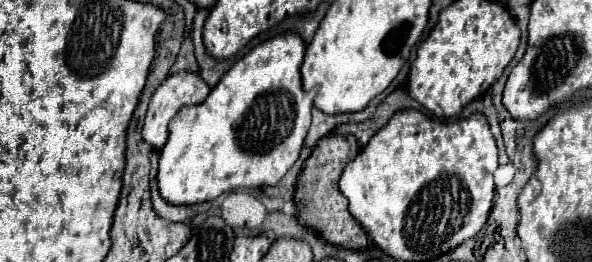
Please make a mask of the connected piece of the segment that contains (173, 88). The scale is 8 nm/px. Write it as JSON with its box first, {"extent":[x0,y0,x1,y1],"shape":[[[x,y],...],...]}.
{"extent":[143,71,209,149],"shape":[[[179,71],[169,75],[153,93],[143,125],[143,139],[155,149],[163,149],[169,139],[169,121],[185,105],[197,105],[209,95],[209,85],[199,73]]]}

